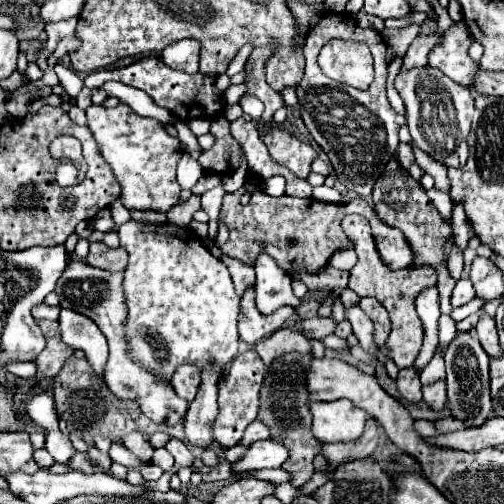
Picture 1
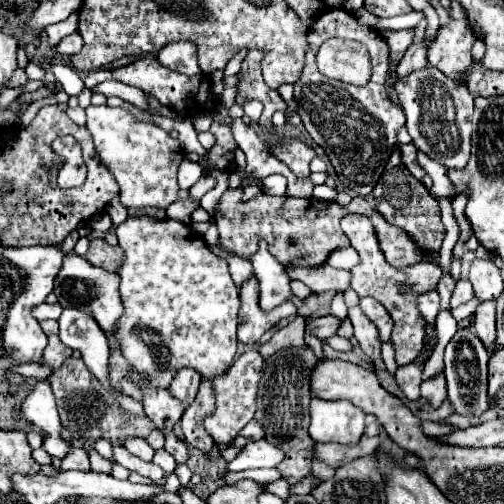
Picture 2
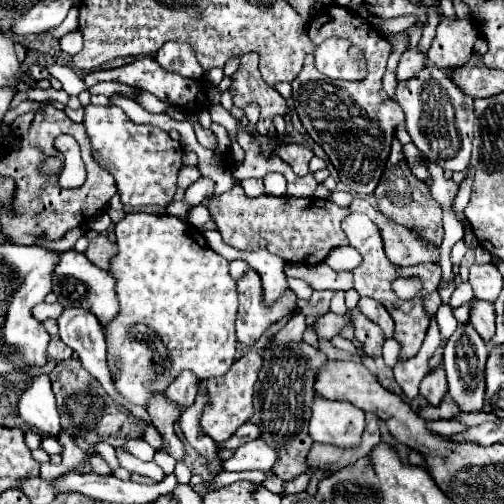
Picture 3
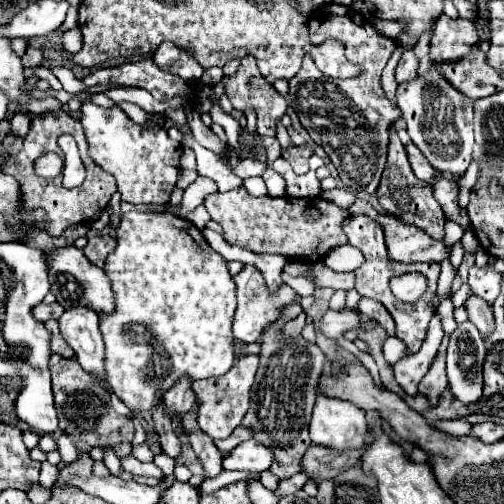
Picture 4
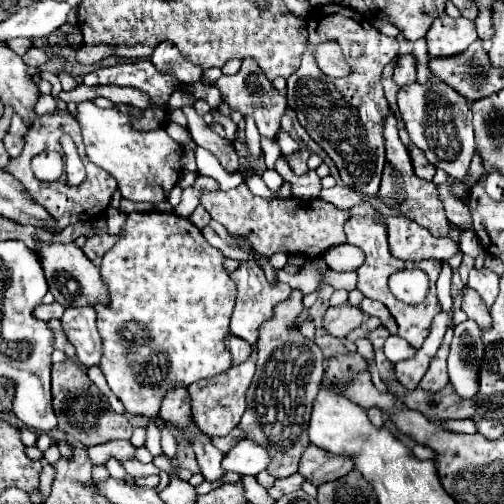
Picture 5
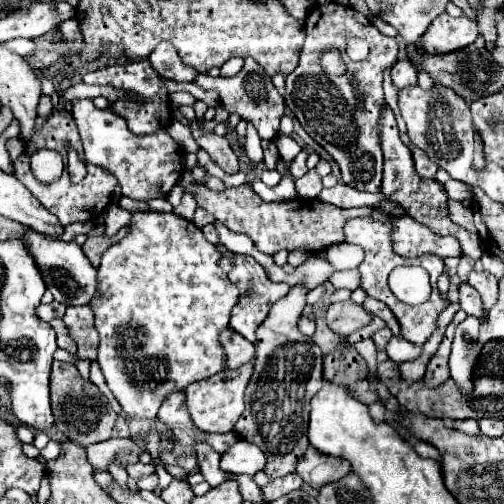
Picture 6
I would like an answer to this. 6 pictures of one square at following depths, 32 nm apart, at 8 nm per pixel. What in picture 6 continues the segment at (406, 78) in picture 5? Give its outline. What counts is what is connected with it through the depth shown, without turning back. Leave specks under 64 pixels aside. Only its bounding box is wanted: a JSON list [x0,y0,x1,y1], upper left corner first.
[392,58,418,90]

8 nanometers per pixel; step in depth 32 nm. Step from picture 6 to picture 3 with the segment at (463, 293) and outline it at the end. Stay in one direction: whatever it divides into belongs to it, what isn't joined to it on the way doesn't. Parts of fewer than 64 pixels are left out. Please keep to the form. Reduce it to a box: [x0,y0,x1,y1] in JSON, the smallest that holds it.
[470,298,494,340]

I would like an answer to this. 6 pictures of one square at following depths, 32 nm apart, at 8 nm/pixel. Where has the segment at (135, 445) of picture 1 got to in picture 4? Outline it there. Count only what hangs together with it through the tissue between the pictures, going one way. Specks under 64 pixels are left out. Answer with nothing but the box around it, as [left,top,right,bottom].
[132,442,154,462]

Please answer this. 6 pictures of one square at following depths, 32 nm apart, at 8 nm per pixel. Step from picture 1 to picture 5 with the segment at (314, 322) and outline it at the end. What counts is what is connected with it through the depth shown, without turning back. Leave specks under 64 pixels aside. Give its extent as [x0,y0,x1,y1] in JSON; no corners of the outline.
[324,302,368,338]

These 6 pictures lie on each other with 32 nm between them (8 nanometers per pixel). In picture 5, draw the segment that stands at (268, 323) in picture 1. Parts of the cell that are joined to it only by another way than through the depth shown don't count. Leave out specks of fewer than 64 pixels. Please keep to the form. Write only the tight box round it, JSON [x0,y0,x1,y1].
[230,260,292,344]

